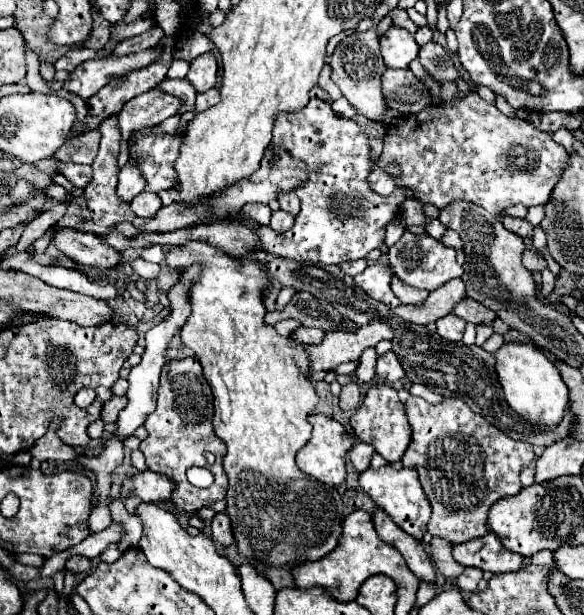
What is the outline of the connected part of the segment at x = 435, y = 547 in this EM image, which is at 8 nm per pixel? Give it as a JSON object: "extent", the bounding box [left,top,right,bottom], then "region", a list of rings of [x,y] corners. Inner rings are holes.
{"extent":[431,538,465,578],"region":[[[443,538],[431,540],[431,558],[435,562],[435,568],[447,578],[457,578],[465,568],[453,558],[451,550],[453,550],[453,546],[447,540],[443,540]]]}

